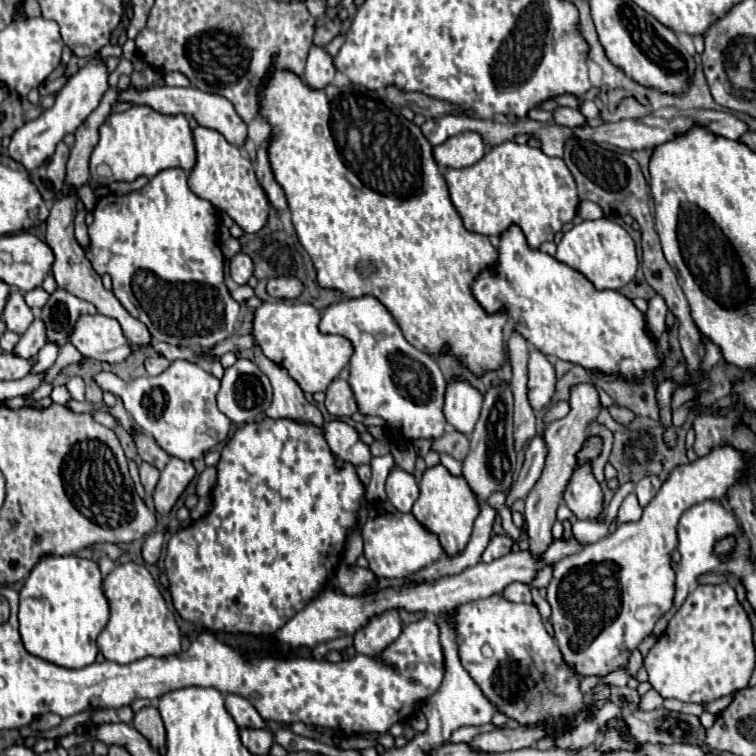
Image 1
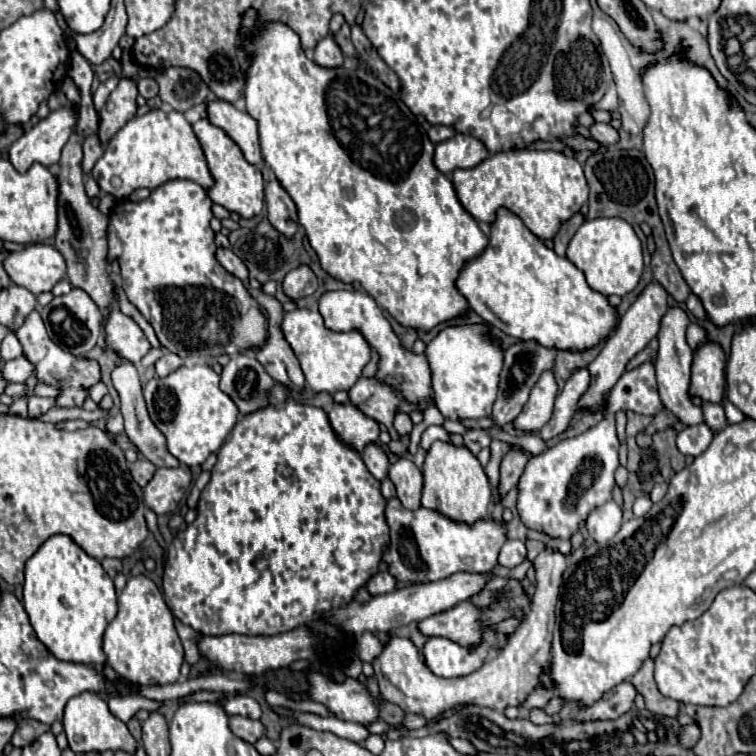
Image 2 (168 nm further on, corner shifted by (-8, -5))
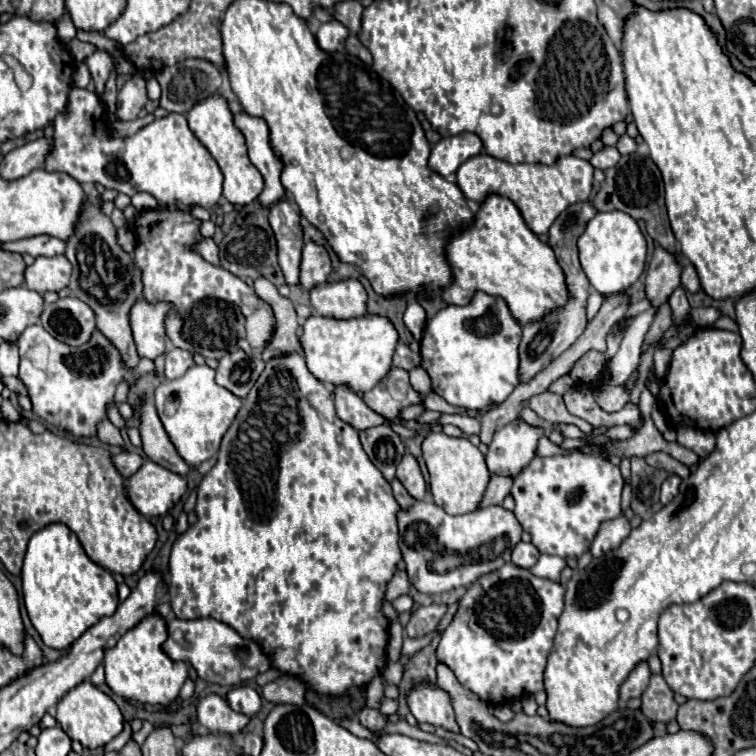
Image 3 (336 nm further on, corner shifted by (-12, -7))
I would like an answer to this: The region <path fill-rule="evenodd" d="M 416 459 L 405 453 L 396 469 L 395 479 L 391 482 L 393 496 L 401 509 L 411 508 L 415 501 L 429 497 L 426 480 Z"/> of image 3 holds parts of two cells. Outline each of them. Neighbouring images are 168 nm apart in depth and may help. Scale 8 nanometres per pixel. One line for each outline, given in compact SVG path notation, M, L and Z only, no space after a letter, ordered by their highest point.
M405 453L396 469L395 479L399 480L415 501L419 501L427 499L429 495L426 491L426 480L416 459L409 453Z
M392 480L391 488L393 490L393 496L396 502L398 502L398 505L401 506L401 509L411 508L412 504L415 504L414 498L408 494L408 491L406 491L399 480Z

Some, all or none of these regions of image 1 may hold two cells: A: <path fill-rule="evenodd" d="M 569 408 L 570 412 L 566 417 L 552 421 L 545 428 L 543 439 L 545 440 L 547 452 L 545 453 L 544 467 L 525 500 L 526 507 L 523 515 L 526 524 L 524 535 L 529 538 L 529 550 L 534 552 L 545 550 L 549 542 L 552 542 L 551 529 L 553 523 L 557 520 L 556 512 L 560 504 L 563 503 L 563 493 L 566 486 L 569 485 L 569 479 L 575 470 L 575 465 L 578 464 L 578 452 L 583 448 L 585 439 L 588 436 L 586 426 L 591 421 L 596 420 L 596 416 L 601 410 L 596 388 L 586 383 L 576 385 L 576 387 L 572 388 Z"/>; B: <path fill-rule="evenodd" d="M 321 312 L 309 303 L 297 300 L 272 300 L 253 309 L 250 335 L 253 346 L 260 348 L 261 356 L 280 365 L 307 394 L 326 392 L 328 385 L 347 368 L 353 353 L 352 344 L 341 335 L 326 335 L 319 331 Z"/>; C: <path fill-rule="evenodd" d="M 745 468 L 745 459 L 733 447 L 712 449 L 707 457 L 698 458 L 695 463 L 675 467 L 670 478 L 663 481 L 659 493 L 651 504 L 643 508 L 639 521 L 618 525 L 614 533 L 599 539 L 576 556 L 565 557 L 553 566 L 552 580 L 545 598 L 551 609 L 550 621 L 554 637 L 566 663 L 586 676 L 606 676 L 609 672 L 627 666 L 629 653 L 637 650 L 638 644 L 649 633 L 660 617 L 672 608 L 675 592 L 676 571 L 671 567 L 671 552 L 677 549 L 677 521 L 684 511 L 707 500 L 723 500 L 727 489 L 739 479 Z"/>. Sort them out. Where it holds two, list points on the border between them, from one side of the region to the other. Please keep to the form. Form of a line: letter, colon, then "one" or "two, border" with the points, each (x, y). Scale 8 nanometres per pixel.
A: one
B: one
C: one

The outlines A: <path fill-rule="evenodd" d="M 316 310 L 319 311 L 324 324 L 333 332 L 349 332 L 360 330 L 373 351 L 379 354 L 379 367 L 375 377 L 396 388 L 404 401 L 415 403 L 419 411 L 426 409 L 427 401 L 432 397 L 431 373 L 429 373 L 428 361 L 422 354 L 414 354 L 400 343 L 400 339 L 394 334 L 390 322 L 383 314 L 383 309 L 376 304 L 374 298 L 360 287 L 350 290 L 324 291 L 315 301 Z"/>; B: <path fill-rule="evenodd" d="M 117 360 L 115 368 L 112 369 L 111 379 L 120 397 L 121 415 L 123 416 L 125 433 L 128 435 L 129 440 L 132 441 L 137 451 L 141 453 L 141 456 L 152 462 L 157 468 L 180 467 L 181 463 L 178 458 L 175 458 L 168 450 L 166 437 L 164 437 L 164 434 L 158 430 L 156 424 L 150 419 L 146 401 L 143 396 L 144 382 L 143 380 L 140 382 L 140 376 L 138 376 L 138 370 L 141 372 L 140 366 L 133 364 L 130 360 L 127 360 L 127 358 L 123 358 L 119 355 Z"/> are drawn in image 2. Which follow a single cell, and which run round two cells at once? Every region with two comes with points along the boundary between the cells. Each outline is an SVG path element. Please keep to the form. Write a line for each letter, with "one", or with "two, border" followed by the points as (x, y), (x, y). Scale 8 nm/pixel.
A: one
B: one

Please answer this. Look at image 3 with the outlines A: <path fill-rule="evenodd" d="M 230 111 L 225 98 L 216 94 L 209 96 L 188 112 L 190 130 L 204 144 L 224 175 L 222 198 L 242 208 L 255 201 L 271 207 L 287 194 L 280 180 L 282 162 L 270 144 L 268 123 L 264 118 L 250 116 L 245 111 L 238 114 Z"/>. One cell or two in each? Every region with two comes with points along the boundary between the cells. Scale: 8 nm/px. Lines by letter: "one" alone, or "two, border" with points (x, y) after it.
A: two, border (233, 114), (233, 125), (243, 136), (248, 159), (263, 178), (263, 187), (257, 200)

